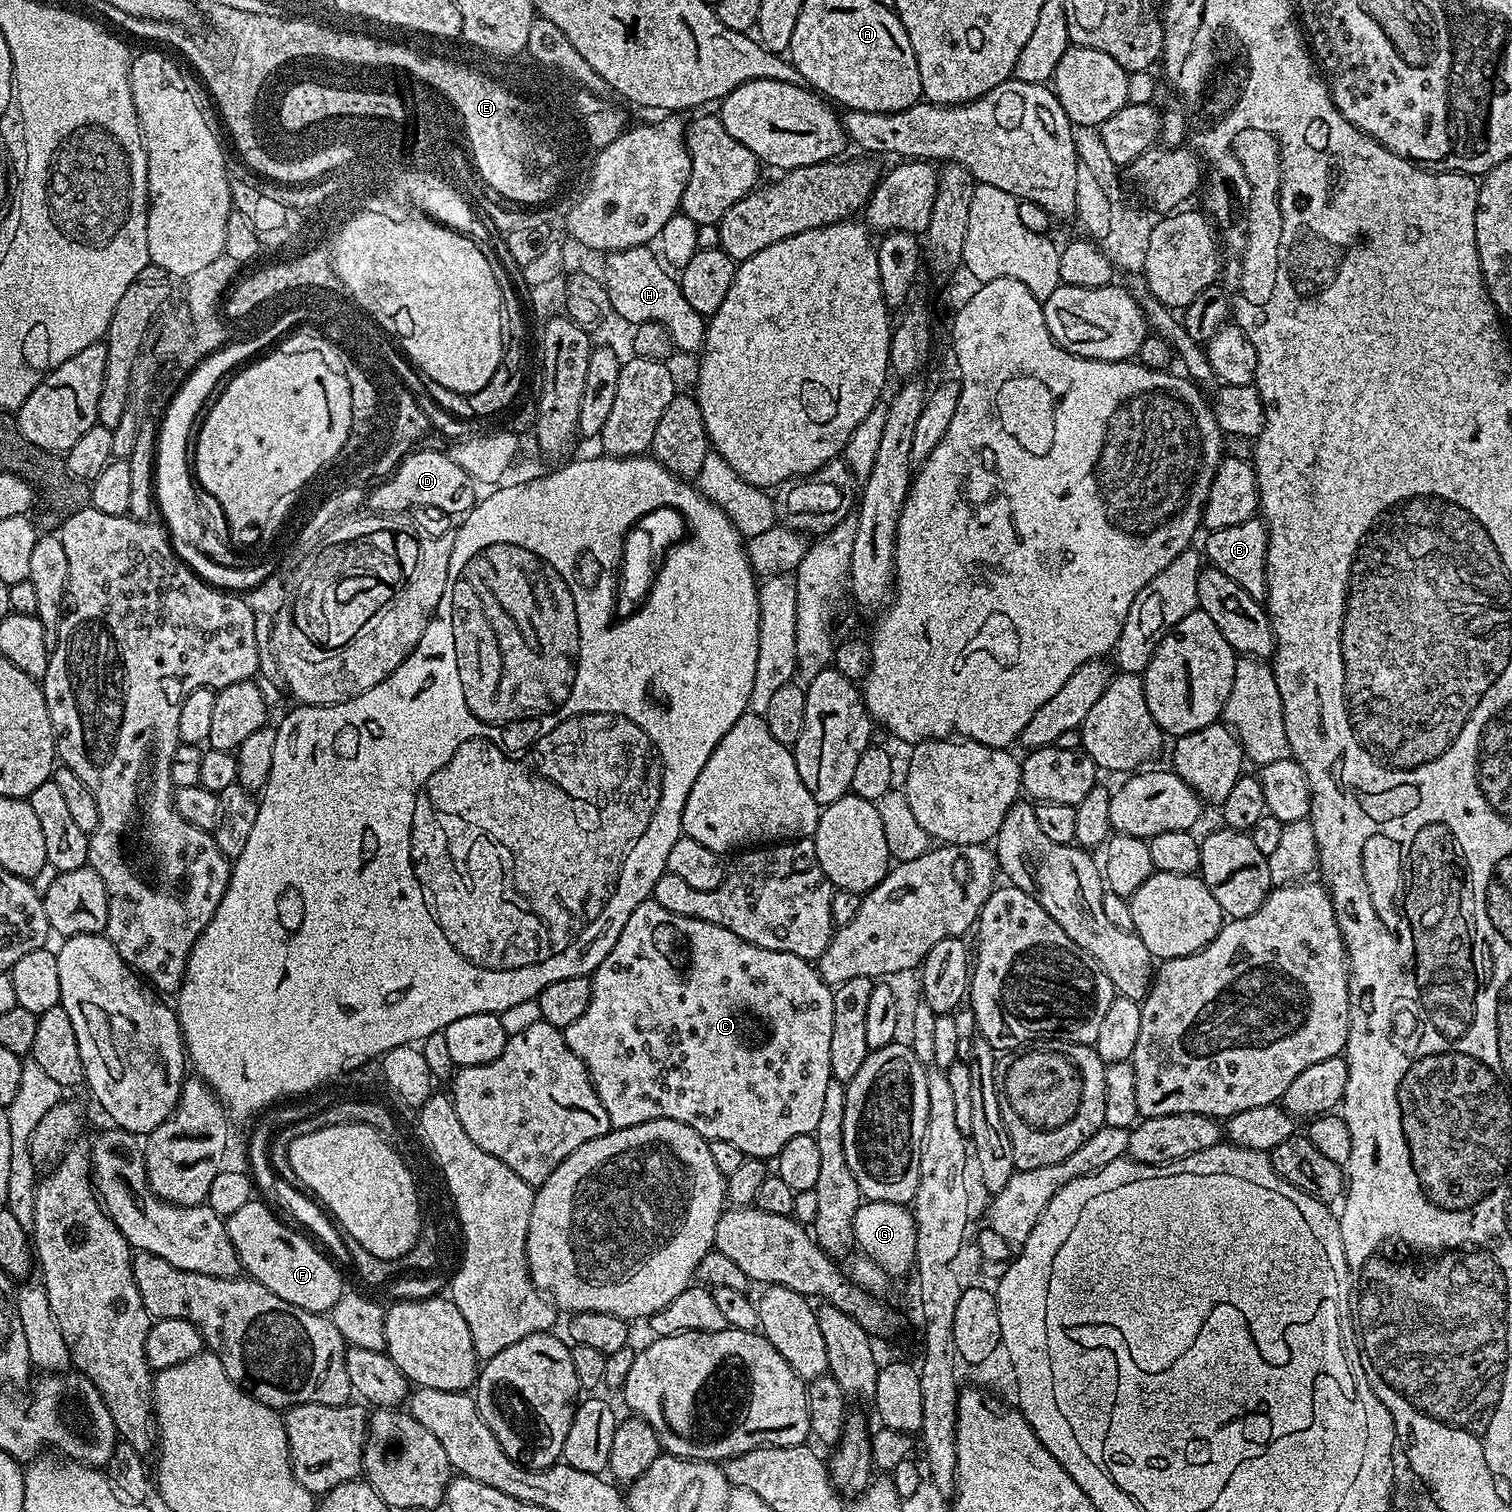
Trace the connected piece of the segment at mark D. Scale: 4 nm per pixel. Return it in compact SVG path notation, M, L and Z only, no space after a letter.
M412 450L390 472L389 480L384 480L380 488L370 492L370 498L380 504L379 511L384 514L411 513L413 508L434 506L434 510L442 510L449 514L466 514L477 503L477 485L466 470L451 460L449 453L418 452Z

